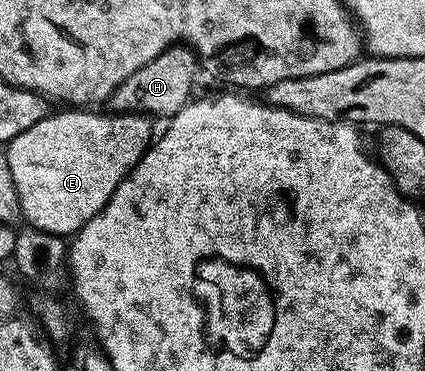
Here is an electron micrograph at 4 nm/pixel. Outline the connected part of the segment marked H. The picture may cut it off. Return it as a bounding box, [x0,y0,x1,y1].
[107,43,199,119]

